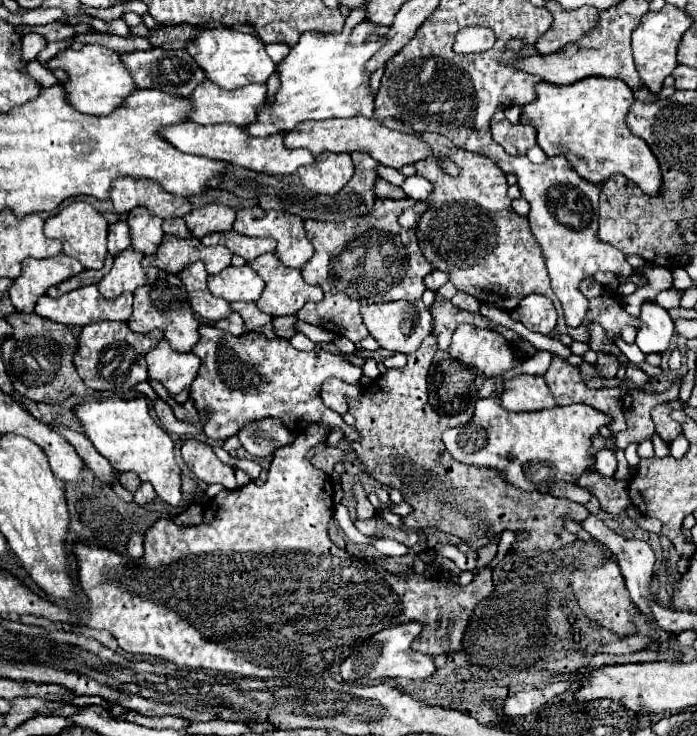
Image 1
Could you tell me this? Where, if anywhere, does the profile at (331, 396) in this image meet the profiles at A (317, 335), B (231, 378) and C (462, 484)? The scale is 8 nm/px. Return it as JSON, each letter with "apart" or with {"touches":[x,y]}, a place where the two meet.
{"A":"apart","B":{"touches":[320,393]},"C":{"touches":[353,398]}}

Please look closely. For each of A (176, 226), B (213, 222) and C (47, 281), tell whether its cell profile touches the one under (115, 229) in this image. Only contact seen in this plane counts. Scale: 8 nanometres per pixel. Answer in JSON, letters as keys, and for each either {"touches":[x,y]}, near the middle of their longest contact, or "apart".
{"A":"apart","B":"apart","C":"apart"}

